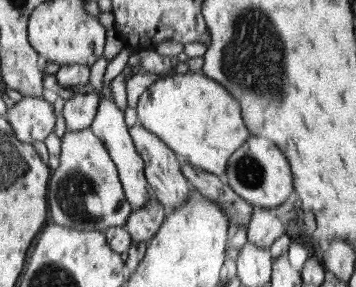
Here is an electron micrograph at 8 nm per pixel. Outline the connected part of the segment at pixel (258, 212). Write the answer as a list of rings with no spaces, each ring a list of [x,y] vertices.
[[[254,207],[247,230],[247,240],[257,248],[270,248],[285,233],[285,226],[274,211]]]

